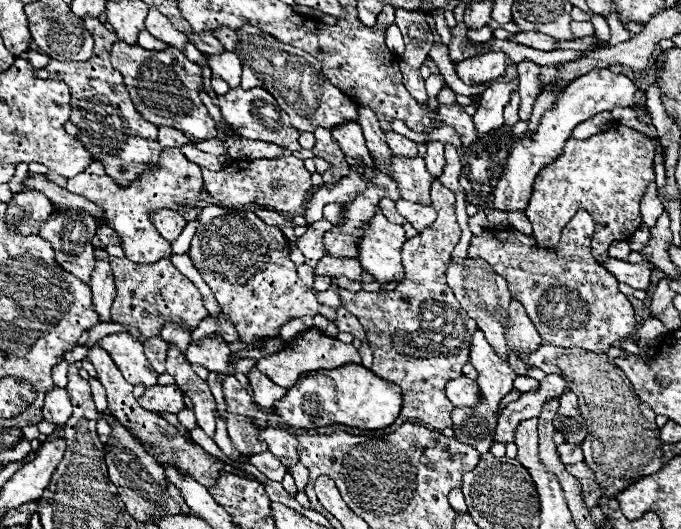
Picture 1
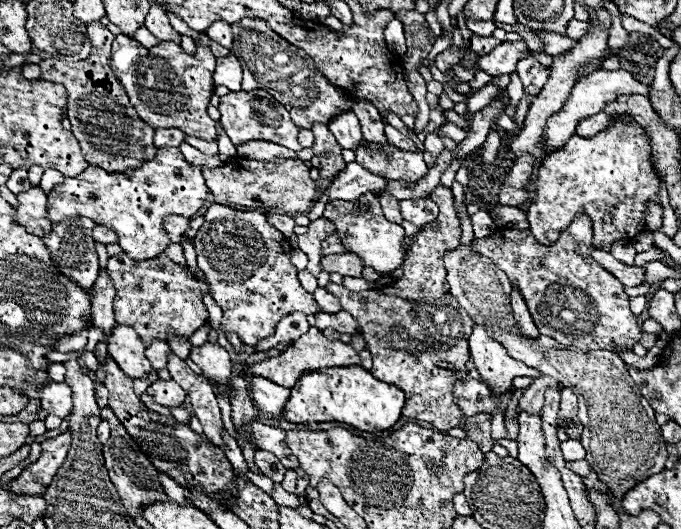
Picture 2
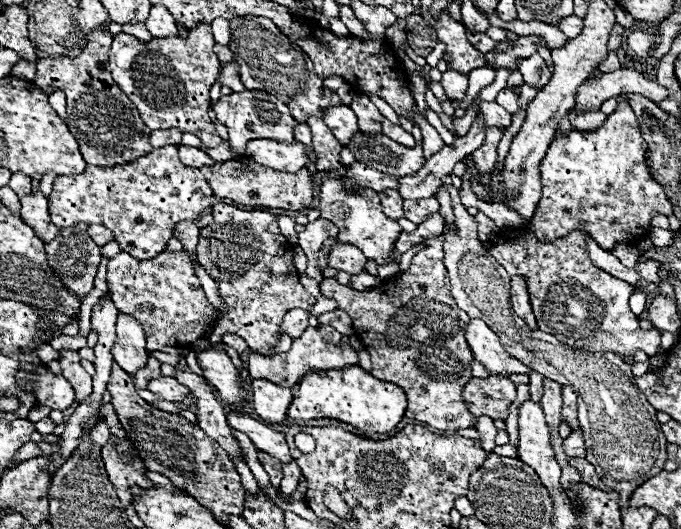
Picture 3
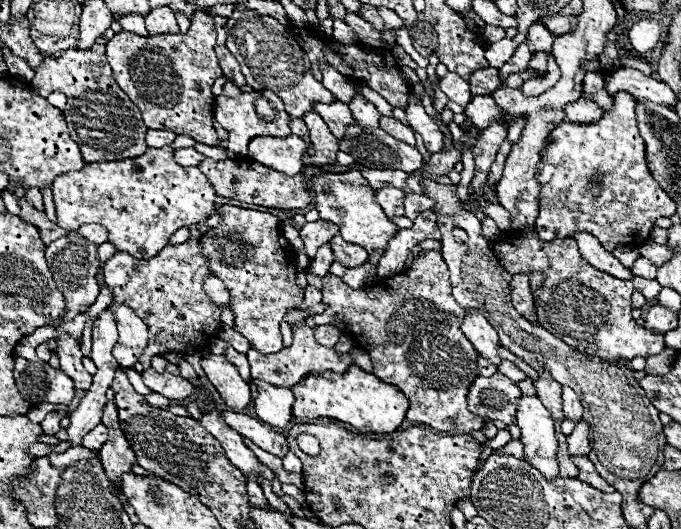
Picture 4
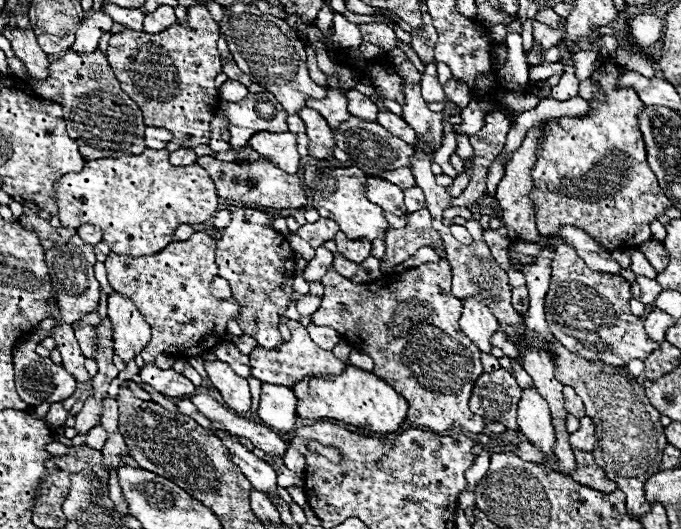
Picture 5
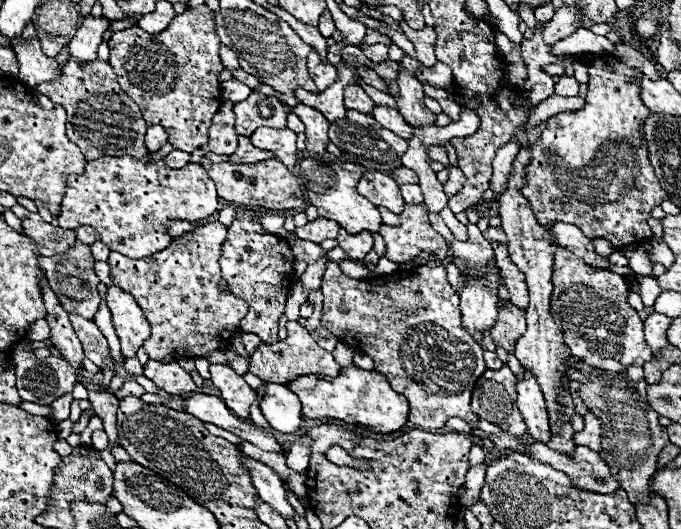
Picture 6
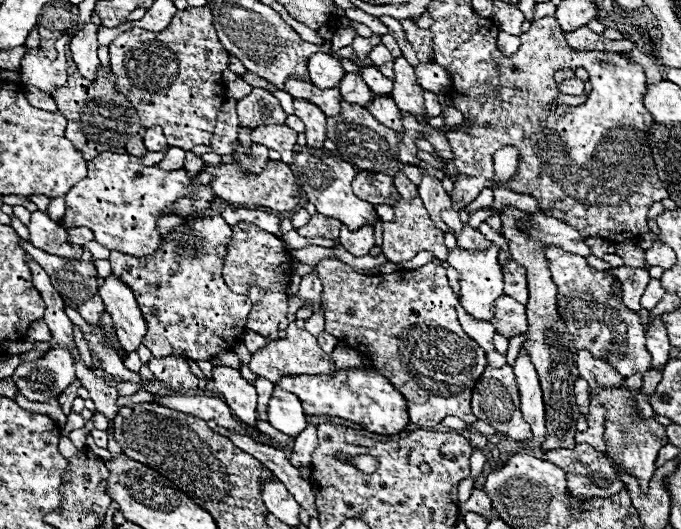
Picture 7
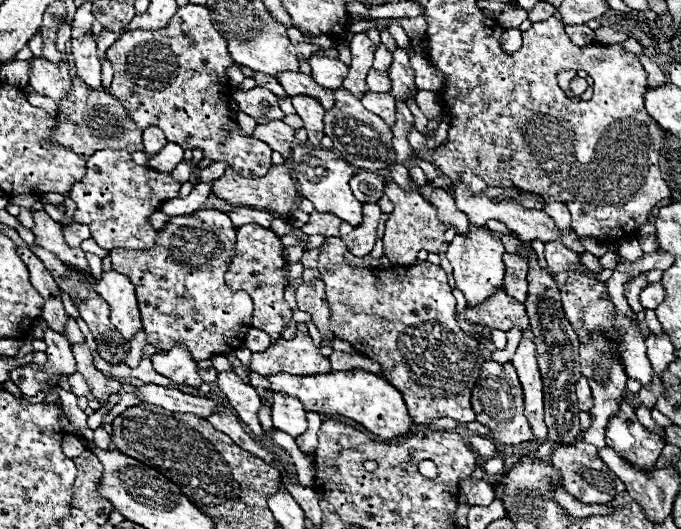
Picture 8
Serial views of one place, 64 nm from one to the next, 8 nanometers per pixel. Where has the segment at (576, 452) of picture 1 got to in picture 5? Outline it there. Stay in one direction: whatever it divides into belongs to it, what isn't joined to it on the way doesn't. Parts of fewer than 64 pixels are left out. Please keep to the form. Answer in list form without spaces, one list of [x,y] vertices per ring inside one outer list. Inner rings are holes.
[[[588,416],[580,418],[580,428],[578,428],[574,434],[570,434],[570,444],[572,444],[572,448],[580,448],[580,450],[584,450],[584,452],[592,452],[592,450],[596,448],[594,430],[596,430],[596,428],[594,428],[592,418],[588,418]]]

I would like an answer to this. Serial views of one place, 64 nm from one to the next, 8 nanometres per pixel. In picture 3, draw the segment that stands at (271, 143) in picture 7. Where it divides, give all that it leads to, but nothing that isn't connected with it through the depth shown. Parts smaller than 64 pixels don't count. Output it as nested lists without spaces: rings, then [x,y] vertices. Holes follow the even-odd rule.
[[[258,138],[248,142],[246,156],[256,160],[258,164],[284,172],[298,172],[298,168],[304,168],[308,164],[306,146],[298,140],[294,144],[286,144],[278,140]]]

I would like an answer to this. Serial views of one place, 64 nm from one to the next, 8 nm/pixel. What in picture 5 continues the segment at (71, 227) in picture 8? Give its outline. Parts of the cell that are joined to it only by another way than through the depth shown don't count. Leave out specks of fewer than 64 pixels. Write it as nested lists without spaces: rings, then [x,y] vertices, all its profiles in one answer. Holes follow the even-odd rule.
[[[90,224],[80,226],[80,228],[78,228],[78,236],[80,236],[86,244],[98,244],[98,242],[102,242],[102,232],[100,232],[100,228],[90,226]]]

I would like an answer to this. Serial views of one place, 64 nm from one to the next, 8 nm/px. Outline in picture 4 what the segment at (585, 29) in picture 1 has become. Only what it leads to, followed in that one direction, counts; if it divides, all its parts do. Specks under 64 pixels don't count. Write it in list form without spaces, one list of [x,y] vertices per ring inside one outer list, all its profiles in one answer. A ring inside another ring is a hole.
[[[552,14],[552,16],[542,16],[542,24],[556,36],[570,32],[574,26],[574,16],[560,16],[560,14]]]

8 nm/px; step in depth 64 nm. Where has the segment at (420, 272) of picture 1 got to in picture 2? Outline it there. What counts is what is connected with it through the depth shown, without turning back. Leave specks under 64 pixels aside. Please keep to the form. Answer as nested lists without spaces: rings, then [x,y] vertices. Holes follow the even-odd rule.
[[[438,186],[430,198],[440,208],[438,226],[424,228],[408,246],[404,276],[398,282],[384,286],[382,290],[376,288],[364,292],[350,292],[334,282],[328,282],[324,288],[334,294],[340,300],[342,310],[350,312],[360,324],[360,334],[374,362],[370,372],[378,380],[396,384],[406,392],[402,414],[448,432],[450,428],[464,426],[464,414],[454,402],[454,386],[468,376],[466,362],[470,360],[470,352],[466,336],[472,332],[474,322],[450,294],[444,270],[444,254],[450,246],[460,244],[462,232],[452,206],[452,190]]]

